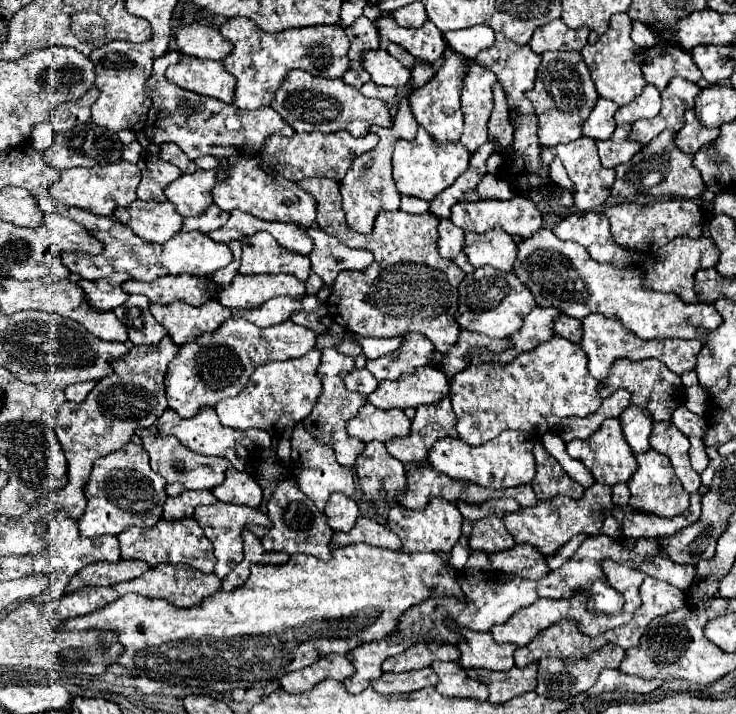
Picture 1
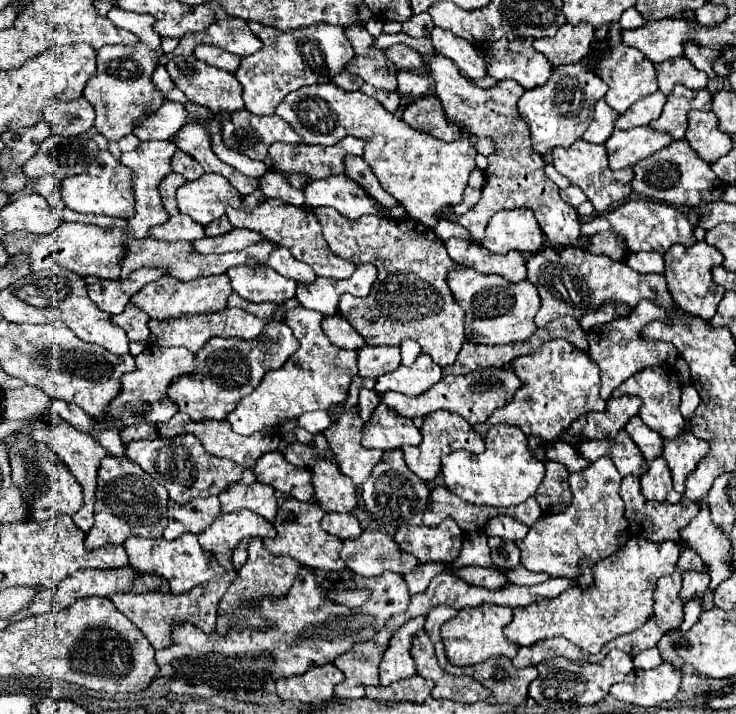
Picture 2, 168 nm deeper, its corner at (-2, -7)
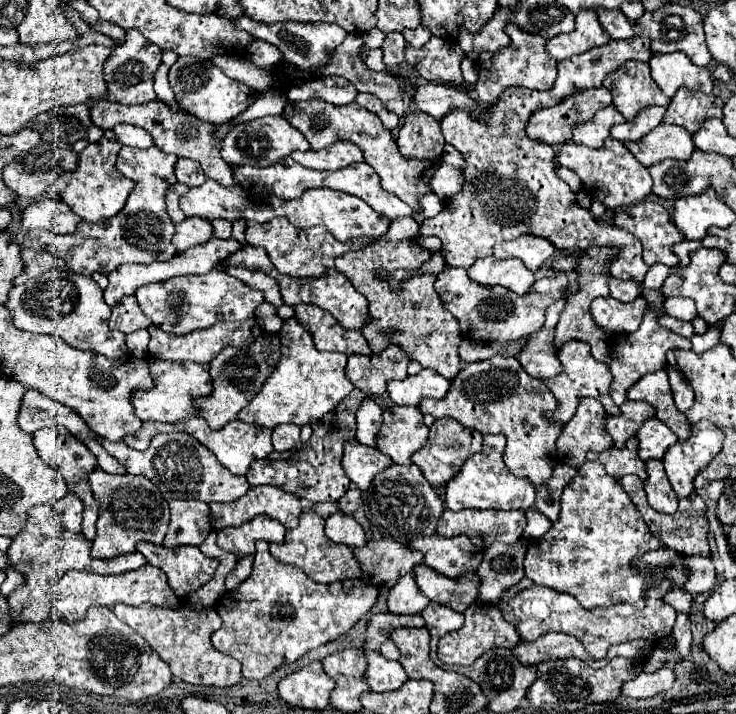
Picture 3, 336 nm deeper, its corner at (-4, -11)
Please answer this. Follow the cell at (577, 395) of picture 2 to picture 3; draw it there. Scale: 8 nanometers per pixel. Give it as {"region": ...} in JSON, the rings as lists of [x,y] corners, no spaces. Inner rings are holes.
{"region":[[[570,341],[570,343],[566,343],[566,345],[558,351],[558,359],[560,359],[560,363],[562,363],[562,373],[556,375],[556,377],[544,379],[546,387],[552,391],[552,395],[554,395],[556,401],[558,401],[556,411],[552,411],[552,413],[546,415],[552,423],[566,425],[566,423],[574,417],[574,413],[576,413],[576,409],[578,409],[578,405],[580,405],[580,401],[582,401],[584,397],[594,397],[594,399],[598,399],[598,401],[604,405],[604,411],[606,411],[608,415],[620,415],[620,409],[614,405],[614,401],[610,399],[610,393],[608,393],[610,383],[612,383],[610,369],[608,369],[606,363],[600,363],[600,361],[596,361],[596,359],[590,355],[590,345],[588,345],[588,343],[582,343],[582,341]]]}

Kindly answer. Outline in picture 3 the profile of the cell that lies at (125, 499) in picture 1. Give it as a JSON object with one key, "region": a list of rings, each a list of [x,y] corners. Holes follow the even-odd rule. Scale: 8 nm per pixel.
{"region":[[[102,469],[92,471],[88,477],[94,499],[100,503],[98,533],[90,551],[94,559],[110,559],[114,555],[132,553],[138,541],[150,541],[156,545],[162,543],[170,521],[170,511],[162,491],[150,479],[138,475],[110,475]]]}

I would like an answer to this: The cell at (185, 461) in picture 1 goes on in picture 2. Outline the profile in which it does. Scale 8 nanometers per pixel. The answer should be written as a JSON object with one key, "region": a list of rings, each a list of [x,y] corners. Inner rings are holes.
{"region":[[[194,435],[132,441],[124,449],[124,457],[140,465],[152,479],[156,479],[162,487],[166,487],[170,493],[170,499],[176,503],[188,503],[196,497],[220,495],[220,491],[226,491],[232,483],[238,483],[238,481],[242,481],[244,485],[250,485],[256,481],[250,469],[244,469],[230,459],[208,455],[208,451],[204,451],[202,443]]]}

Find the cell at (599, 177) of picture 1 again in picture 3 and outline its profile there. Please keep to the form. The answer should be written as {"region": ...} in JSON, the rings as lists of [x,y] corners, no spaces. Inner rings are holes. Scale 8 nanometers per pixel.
{"region":[[[608,137],[602,145],[602,149],[588,149],[586,145],[576,145],[576,143],[566,143],[558,151],[558,163],[562,167],[572,169],[580,179],[582,187],[594,197],[600,199],[608,209],[618,209],[618,207],[628,207],[638,201],[642,201],[650,189],[652,189],[652,179],[646,167],[642,167],[630,151],[622,145],[622,141],[616,141]]]}

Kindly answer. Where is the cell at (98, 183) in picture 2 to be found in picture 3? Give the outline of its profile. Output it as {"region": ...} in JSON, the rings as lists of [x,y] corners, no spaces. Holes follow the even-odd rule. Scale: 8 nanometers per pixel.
{"region":[[[102,139],[98,143],[90,143],[80,153],[78,169],[62,173],[60,179],[50,185],[48,193],[50,195],[58,195],[64,203],[70,205],[70,209],[78,217],[82,217],[84,221],[90,221],[90,223],[96,223],[96,221],[110,219],[110,217],[118,215],[124,209],[130,191],[134,189],[134,181],[124,177],[116,169],[116,157],[118,157],[120,147],[122,145],[118,141],[110,141],[110,139]]]}

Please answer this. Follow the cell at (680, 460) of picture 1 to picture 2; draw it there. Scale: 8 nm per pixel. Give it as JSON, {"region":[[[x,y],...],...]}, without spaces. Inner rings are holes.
{"region":[[[684,431],[680,437],[676,439],[668,439],[664,441],[664,453],[662,457],[666,459],[670,473],[672,473],[672,481],[674,481],[674,489],[678,493],[684,493],[684,483],[686,477],[696,469],[698,461],[710,451],[708,441],[694,437],[690,431]]]}

